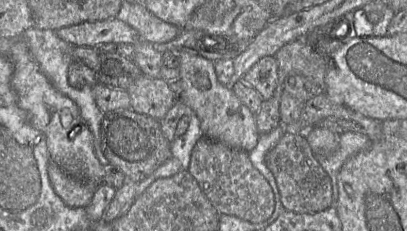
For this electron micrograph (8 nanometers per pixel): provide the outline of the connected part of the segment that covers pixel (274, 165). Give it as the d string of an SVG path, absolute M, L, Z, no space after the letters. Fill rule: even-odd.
M285 132L276 146L267 152L265 163L275 177L286 210L314 214L331 207L331 179L319 164L304 134Z

